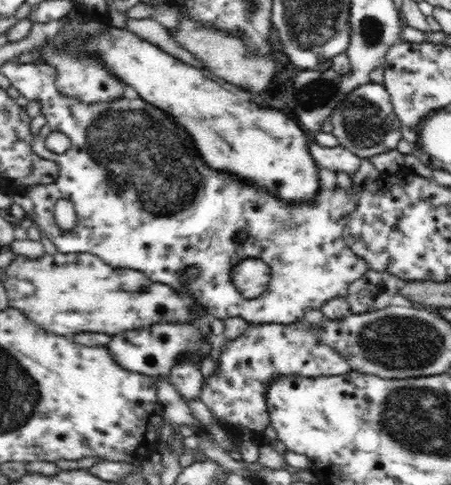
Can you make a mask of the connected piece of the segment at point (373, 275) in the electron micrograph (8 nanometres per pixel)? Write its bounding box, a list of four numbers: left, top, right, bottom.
[345,270,399,313]

